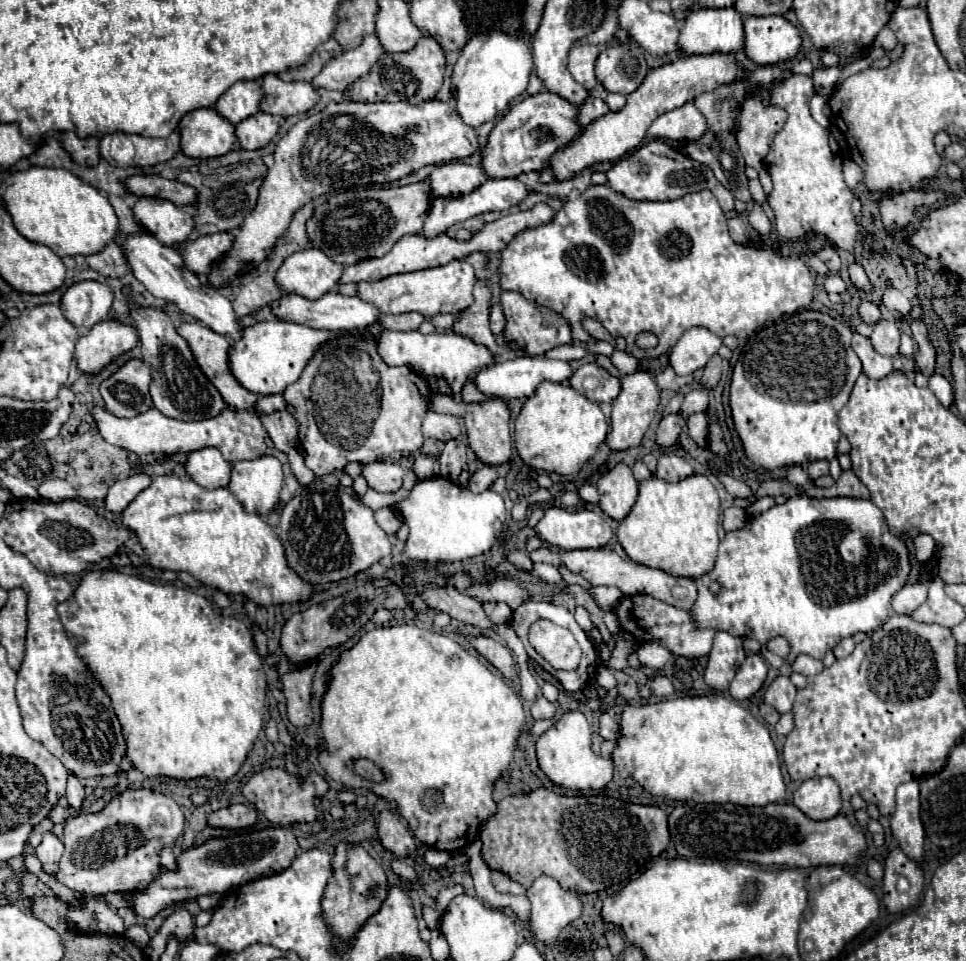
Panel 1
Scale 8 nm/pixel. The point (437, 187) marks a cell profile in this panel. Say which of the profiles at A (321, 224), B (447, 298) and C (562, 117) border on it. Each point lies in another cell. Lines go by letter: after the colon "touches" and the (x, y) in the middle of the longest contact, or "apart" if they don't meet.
A: touches (430, 188)
B: apart
C: touches (483, 170)

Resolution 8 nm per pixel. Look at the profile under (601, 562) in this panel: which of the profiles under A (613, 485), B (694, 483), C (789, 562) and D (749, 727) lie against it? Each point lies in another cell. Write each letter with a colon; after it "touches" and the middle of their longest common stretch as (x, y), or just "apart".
A: apart
B: touches (661, 568)
C: touches (696, 597)
D: apart

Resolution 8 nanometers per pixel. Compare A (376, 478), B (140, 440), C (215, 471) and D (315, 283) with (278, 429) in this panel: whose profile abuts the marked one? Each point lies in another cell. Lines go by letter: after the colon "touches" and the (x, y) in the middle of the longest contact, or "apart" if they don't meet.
A: apart
B: touches (263, 424)
C: apart
D: apart

